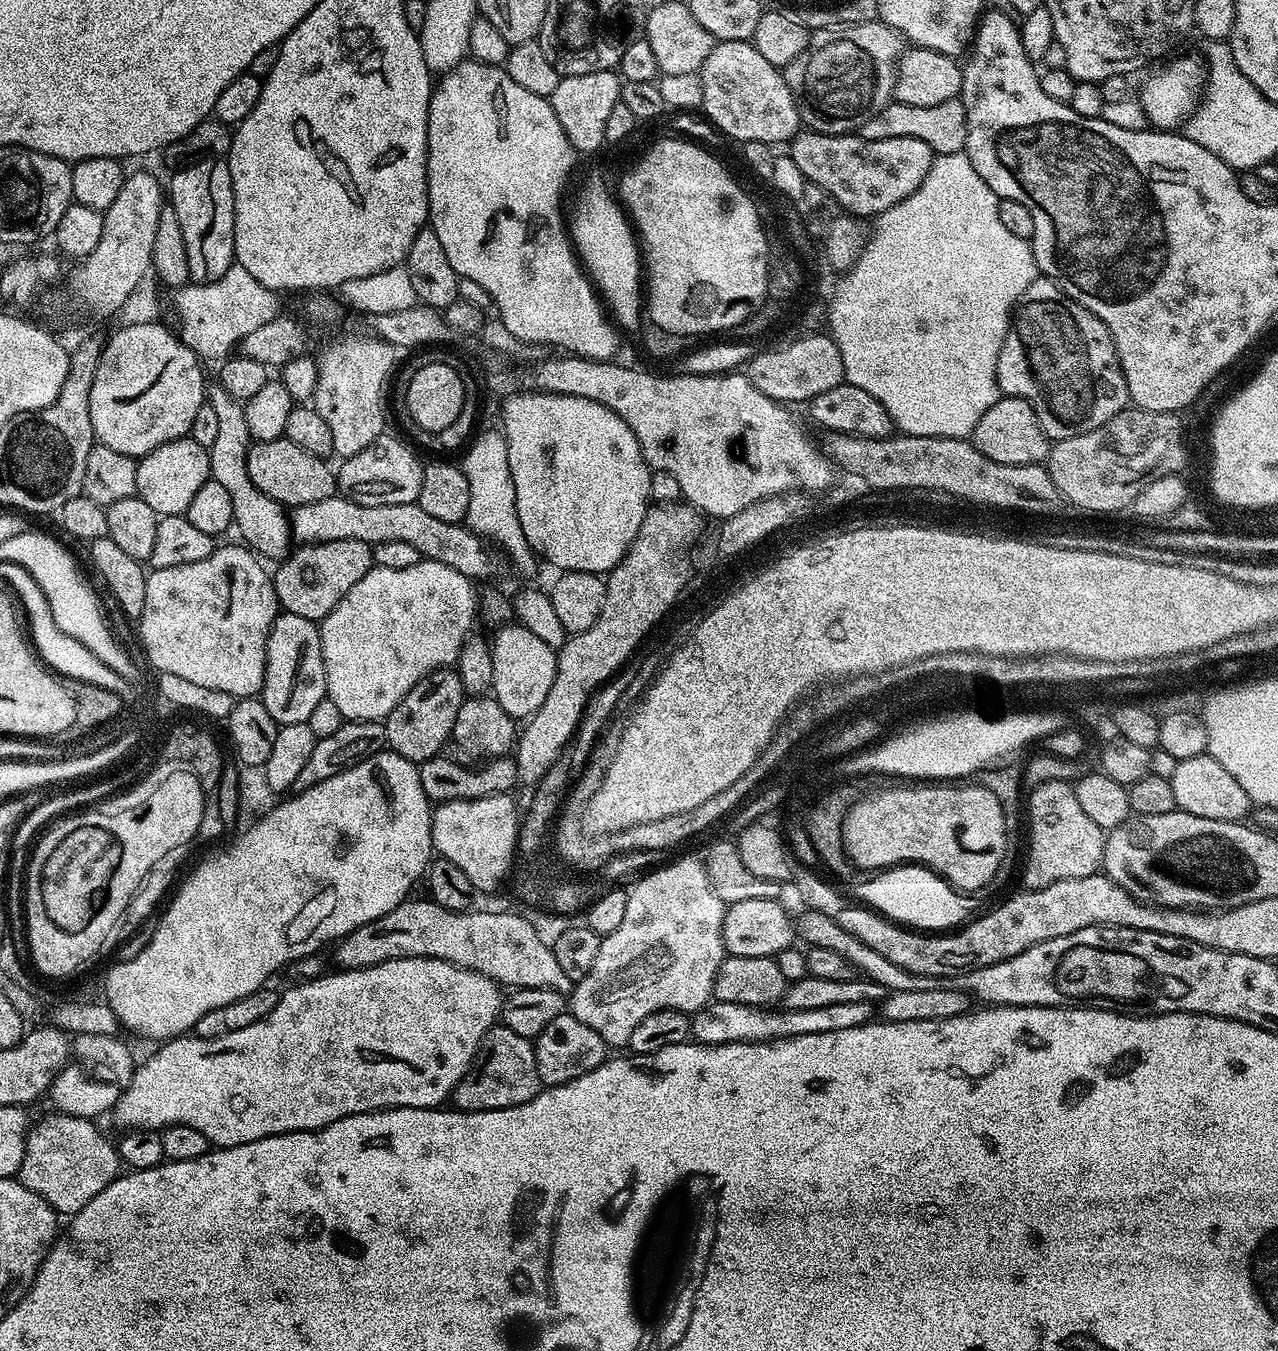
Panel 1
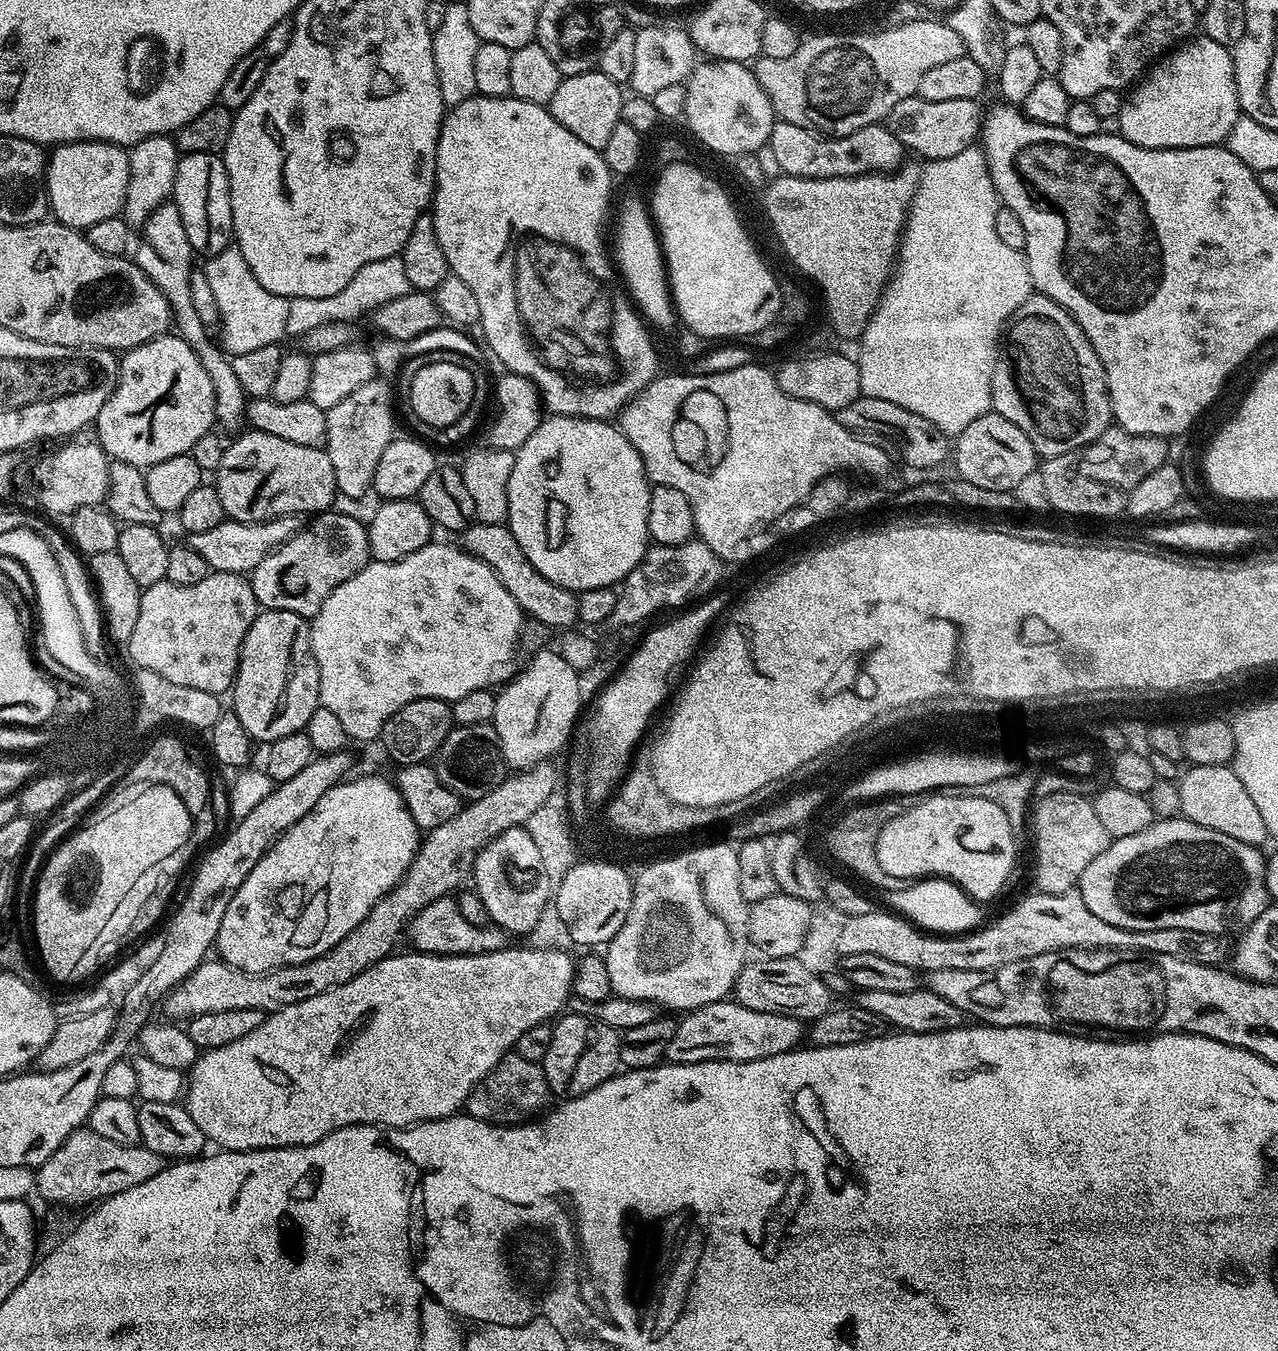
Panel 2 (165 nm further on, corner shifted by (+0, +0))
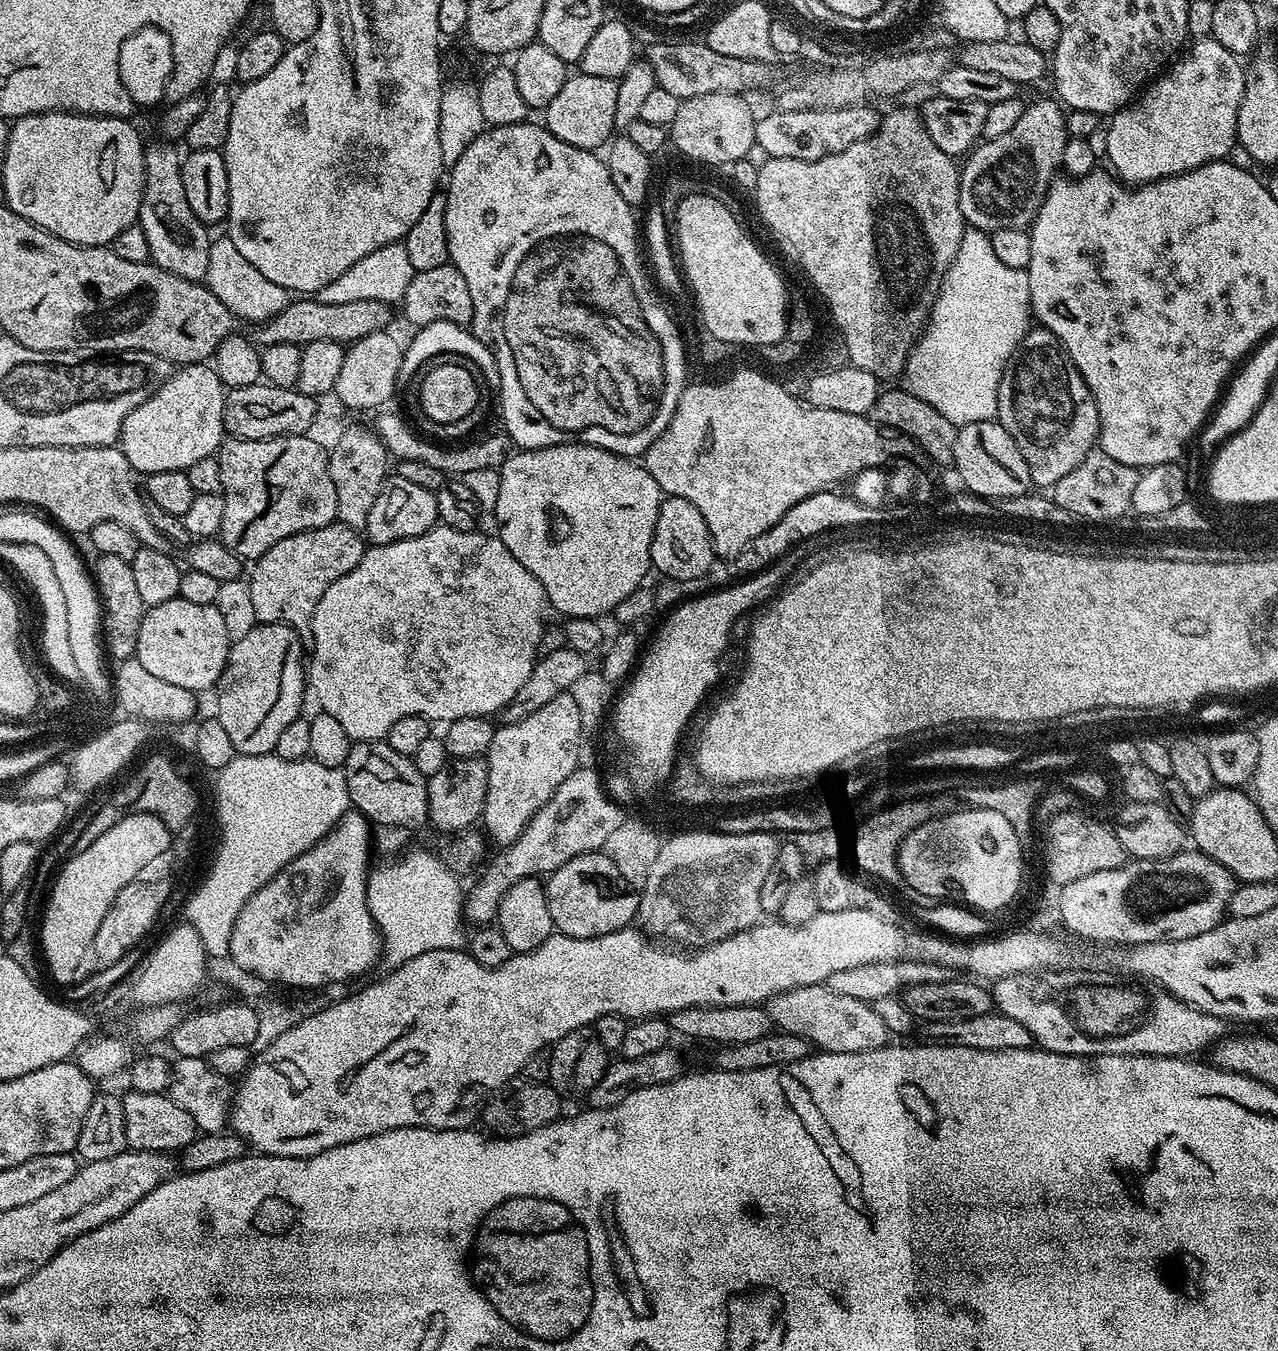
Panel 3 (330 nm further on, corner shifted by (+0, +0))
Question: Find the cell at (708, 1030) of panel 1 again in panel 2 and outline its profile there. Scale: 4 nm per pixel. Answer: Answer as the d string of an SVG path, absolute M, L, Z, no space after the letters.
M725 998L692 1009L677 1023L674 1038L670 1038L670 1043L666 1046L664 1060L669 1064L693 1064L711 1060L750 1062L790 1052L805 1036L805 1021L786 1014L766 1014L762 1010L750 1010L737 1004L735 999Z

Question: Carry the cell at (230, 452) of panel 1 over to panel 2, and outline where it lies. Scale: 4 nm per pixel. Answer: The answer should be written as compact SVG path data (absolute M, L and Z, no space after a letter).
M171 202L158 205L146 218L142 225L144 241L135 245L134 259L136 264L162 290L166 302L172 311L174 328L178 335L185 340L194 350L198 362L210 374L210 382L214 386L214 402L216 403L216 419L219 427L236 428L245 427L246 413L248 410L249 396L242 390L238 378L234 374L234 366L231 359L226 355L223 347L208 337L209 327L204 325L202 318L198 318L194 310L194 301L190 299L190 274L194 270L194 253L190 246L190 238L186 238L186 226L182 226L182 214L178 214L178 206Z

